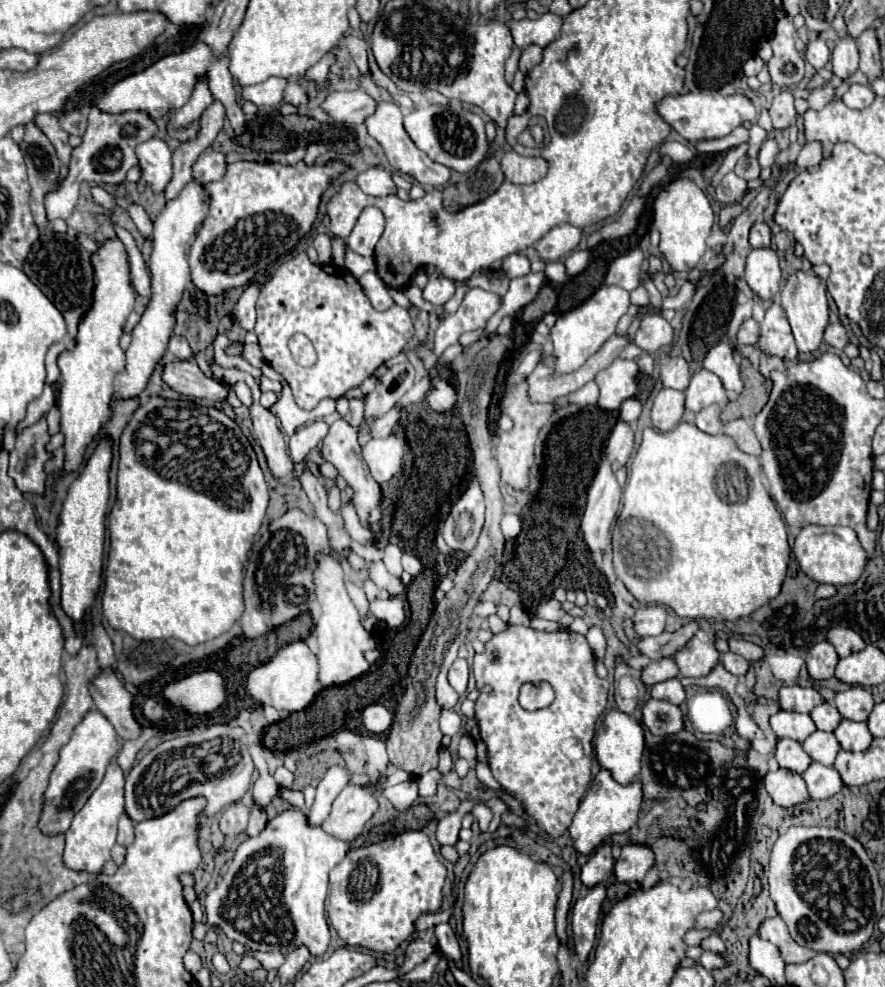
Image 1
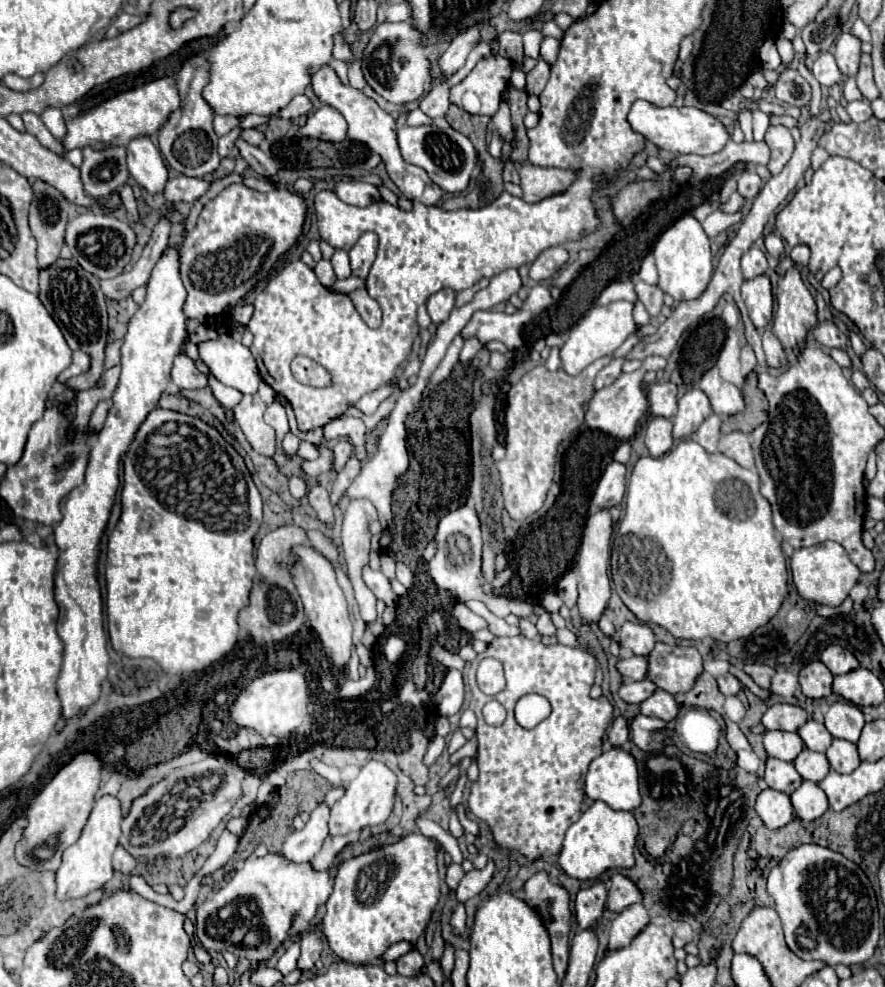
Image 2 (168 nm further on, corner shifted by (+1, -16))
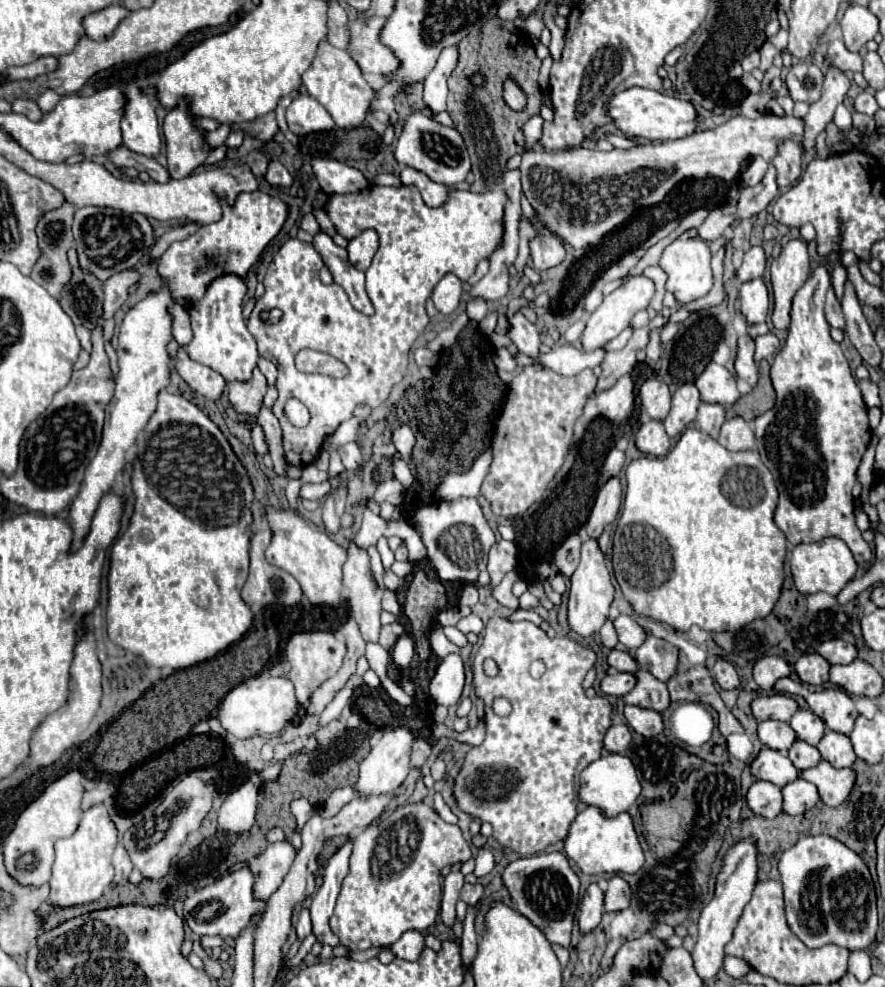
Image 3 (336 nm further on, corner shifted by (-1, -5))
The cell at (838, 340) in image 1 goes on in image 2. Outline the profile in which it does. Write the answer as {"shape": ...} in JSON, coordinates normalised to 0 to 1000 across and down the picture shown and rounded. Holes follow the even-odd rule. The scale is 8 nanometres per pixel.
{"shape":[[[939,324],[923,326],[923,330],[919,332],[919,340],[932,353],[955,353],[955,349],[959,347],[957,338],[953,338]]]}

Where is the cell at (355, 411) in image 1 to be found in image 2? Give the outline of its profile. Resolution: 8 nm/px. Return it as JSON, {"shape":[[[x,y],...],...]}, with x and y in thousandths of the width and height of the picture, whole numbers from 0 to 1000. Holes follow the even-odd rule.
{"shape":[[[383,448],[376,452],[376,478],[385,478],[397,462],[397,450]]]}

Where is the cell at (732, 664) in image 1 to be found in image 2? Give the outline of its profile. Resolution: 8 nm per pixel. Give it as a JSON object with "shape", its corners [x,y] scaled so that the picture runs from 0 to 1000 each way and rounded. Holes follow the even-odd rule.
{"shape":[[[824,681],[812,685],[810,693],[812,693],[812,699],[815,699],[817,705],[831,705],[837,699],[837,691],[828,683],[824,683]]]}

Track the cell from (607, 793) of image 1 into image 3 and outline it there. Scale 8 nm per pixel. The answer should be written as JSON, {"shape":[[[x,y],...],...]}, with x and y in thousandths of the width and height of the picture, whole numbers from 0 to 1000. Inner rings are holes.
{"shape":[[[663,816],[652,824],[638,848],[638,866],[652,874],[652,878],[663,887],[675,884],[720,884],[729,872],[720,844],[715,840],[715,830],[711,824],[699,824],[695,828],[684,828],[679,820]]]}

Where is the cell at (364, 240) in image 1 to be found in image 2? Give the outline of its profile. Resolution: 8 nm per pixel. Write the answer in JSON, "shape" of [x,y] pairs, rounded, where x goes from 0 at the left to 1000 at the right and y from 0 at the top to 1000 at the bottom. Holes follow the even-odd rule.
{"shape":[[[412,235],[403,247],[394,253],[394,261],[397,261],[397,274],[399,274],[399,280],[403,282],[415,282],[417,278],[417,272],[424,263],[424,255],[426,255],[426,239],[421,235]]]}

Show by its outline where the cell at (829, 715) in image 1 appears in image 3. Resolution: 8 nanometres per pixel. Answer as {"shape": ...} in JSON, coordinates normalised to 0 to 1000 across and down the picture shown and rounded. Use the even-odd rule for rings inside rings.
{"shape":[[[903,718],[894,726],[892,735],[901,743],[901,749],[905,749],[905,751],[910,751],[914,755],[923,755],[932,745],[930,730],[925,730],[925,726],[921,726],[921,722],[916,722],[914,718]]]}

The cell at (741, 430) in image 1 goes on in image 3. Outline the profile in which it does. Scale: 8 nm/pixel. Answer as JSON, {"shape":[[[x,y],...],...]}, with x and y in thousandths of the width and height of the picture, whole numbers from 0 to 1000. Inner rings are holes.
{"shape":[[[828,422],[828,425],[819,427],[810,447],[824,457],[849,457],[853,453],[851,435],[837,422]]]}

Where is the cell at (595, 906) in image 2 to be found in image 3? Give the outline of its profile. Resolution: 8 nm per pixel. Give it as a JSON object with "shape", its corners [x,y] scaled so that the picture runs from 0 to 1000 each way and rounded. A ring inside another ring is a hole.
{"shape":[[[668,895],[661,901],[661,907],[659,907],[654,923],[656,923],[656,927],[654,927],[652,935],[654,935],[656,945],[670,943],[677,937],[679,927],[681,927],[681,903],[677,901],[675,895]]]}

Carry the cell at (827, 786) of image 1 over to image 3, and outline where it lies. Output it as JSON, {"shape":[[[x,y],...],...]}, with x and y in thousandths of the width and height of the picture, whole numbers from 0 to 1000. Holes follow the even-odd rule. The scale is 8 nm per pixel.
{"shape":[[[905,787],[887,795],[887,824],[892,826],[905,826],[914,820],[919,820],[925,812],[925,801],[914,791],[907,791]]]}

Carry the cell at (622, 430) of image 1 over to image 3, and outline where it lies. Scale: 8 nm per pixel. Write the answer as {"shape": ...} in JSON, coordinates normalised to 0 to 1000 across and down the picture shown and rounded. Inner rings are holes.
{"shape":[[[688,483],[677,494],[666,528],[661,532],[668,544],[677,544],[681,536],[697,526],[702,514],[702,502],[704,502],[704,493],[699,483]]]}

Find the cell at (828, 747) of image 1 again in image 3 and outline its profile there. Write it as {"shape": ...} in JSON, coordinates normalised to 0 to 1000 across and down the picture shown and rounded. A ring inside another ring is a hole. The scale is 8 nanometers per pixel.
{"shape":[[[898,751],[896,753],[896,757],[892,759],[892,769],[896,771],[896,775],[903,781],[921,777],[921,775],[925,775],[925,771],[930,771],[925,759],[919,757],[919,755],[912,755],[910,751]]]}

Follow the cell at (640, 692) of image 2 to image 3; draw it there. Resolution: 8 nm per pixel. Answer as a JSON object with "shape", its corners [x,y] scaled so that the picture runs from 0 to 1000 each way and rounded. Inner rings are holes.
{"shape":[[[690,680],[690,682],[679,690],[679,700],[681,700],[684,704],[695,704],[695,706],[708,704],[715,696],[718,696],[718,684],[715,684],[715,682]]]}

